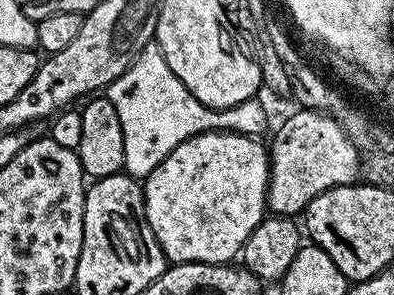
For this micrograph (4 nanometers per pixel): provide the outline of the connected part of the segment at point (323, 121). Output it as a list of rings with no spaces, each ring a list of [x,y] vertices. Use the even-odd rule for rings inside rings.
[[[299,108],[296,113],[292,114],[282,126],[274,133],[274,138],[268,141],[268,152],[270,155],[270,182],[266,188],[266,204],[268,206],[269,212],[271,214],[277,215],[279,217],[293,218],[295,215],[301,214],[308,207],[308,203],[312,199],[316,199],[324,191],[328,191],[332,187],[337,185],[352,185],[359,180],[360,177],[360,162],[359,162],[359,150],[358,146],[355,145],[355,138],[351,136],[349,132],[345,129],[342,130],[343,122],[337,117],[330,117],[326,113],[320,113],[316,110]]]

